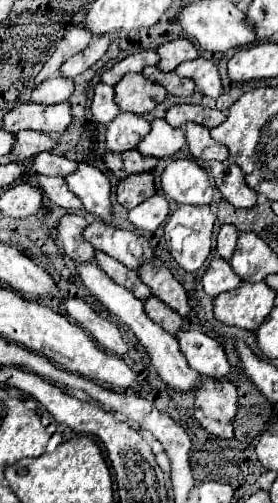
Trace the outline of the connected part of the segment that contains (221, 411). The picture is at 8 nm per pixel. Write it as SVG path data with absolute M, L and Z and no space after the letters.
M207 379L195 391L195 417L205 431L221 439L233 439L237 389L229 381Z

